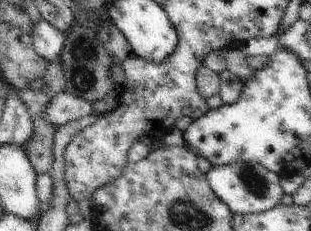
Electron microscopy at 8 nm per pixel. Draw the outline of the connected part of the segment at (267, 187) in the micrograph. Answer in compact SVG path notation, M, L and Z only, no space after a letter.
M236 162L227 166L213 166L206 179L215 196L235 214L259 214L273 209L281 203L284 196L280 183L281 175L264 169L258 164Z

